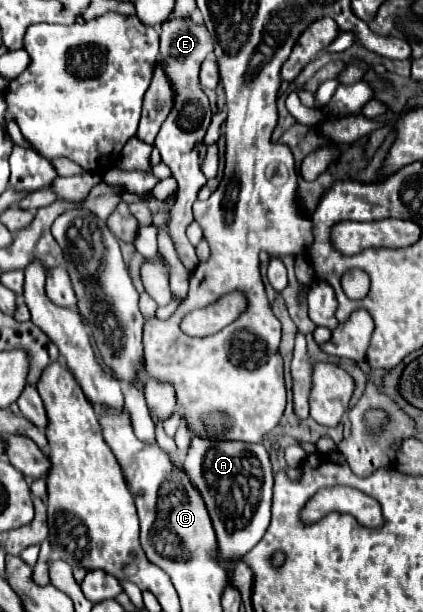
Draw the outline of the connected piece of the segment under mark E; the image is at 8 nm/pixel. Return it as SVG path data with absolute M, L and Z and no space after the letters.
M175 18L175 20L165 20L161 24L161 54L163 62L167 62L167 78L171 78L171 86L175 86L175 102L171 108L171 114L163 122L155 146L161 152L161 160L171 168L173 178L177 180L177 202L171 208L171 222L169 222L169 232L175 242L175 250L185 264L189 272L193 272L199 264L195 256L193 244L189 244L185 236L185 228L193 222L193 212L191 206L197 200L197 192L203 188L207 178L199 170L199 144L207 132L207 126L211 122L211 106L209 98L205 96L201 84L199 84L199 66L211 54L213 42L211 36L205 30L203 22L195 22L193 18Z

